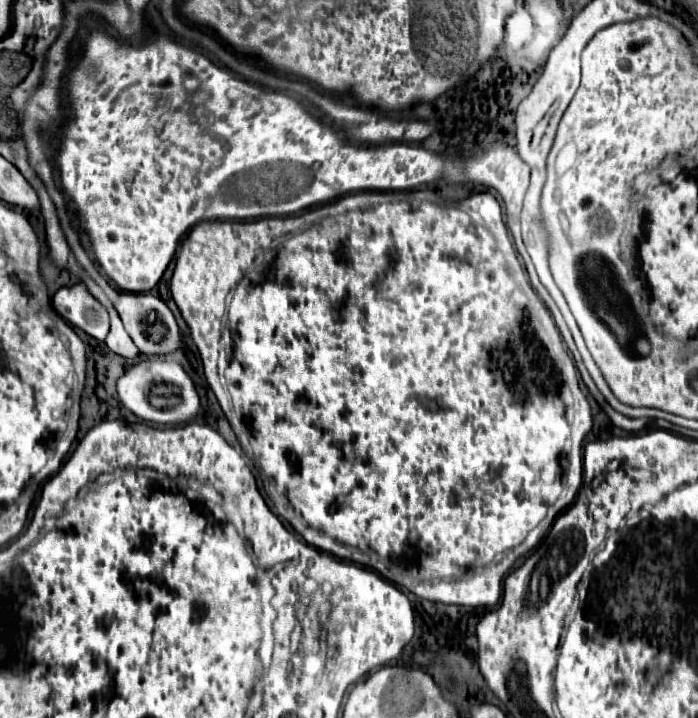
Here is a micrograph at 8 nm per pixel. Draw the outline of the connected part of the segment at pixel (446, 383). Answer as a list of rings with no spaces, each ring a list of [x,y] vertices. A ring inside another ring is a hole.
[[[432,189],[383,193],[359,191],[311,208],[300,215],[265,217],[252,221],[203,221],[195,225],[181,241],[175,257],[171,295],[191,331],[193,343],[201,353],[205,379],[213,389],[234,433],[243,431],[243,423],[235,423],[235,409],[239,409],[251,421],[251,445],[259,465],[253,459],[251,449],[243,451],[253,461],[268,497],[281,518],[289,521],[291,527],[309,545],[339,559],[371,567],[385,579],[409,589],[421,599],[439,601],[445,605],[493,607],[501,599],[503,579],[513,563],[541,543],[557,515],[569,507],[577,496],[583,477],[583,441],[592,429],[592,417],[587,396],[579,386],[578,377],[581,377],[581,373],[547,303],[531,285],[531,277],[517,247],[513,247],[513,233],[506,228],[498,201],[489,192],[481,192],[449,203],[448,199]]]

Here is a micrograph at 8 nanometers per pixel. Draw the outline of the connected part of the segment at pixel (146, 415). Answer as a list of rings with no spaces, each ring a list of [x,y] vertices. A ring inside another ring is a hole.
[[[159,357],[139,361],[125,375],[121,375],[117,381],[117,395],[123,407],[127,407],[133,415],[159,425],[189,421],[199,411],[199,395],[189,375],[183,371],[181,365]]]

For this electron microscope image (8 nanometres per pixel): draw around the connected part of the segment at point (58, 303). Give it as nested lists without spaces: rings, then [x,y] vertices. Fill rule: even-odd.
[[[85,285],[61,287],[53,295],[53,309],[73,327],[79,327],[87,335],[103,341],[109,333],[107,309],[89,295]]]

